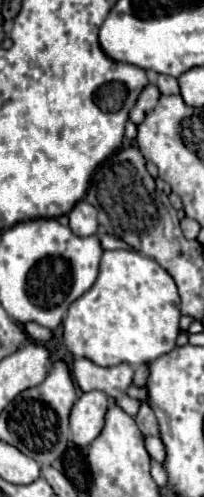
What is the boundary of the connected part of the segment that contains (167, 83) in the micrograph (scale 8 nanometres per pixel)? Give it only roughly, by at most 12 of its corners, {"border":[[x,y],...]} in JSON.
{"border":[[156,75],[162,95],[178,95],[178,79]]}

